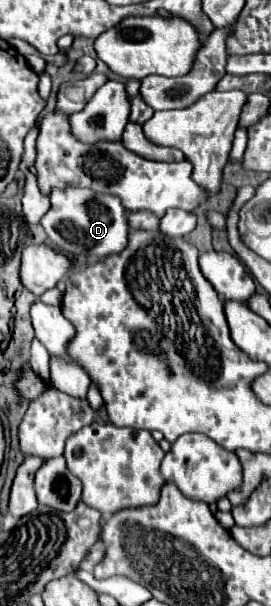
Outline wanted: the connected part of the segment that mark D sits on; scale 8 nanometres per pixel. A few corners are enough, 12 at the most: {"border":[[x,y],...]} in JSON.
{"border":[[52,188],[42,226],[74,256],[124,250],[120,198]]}

